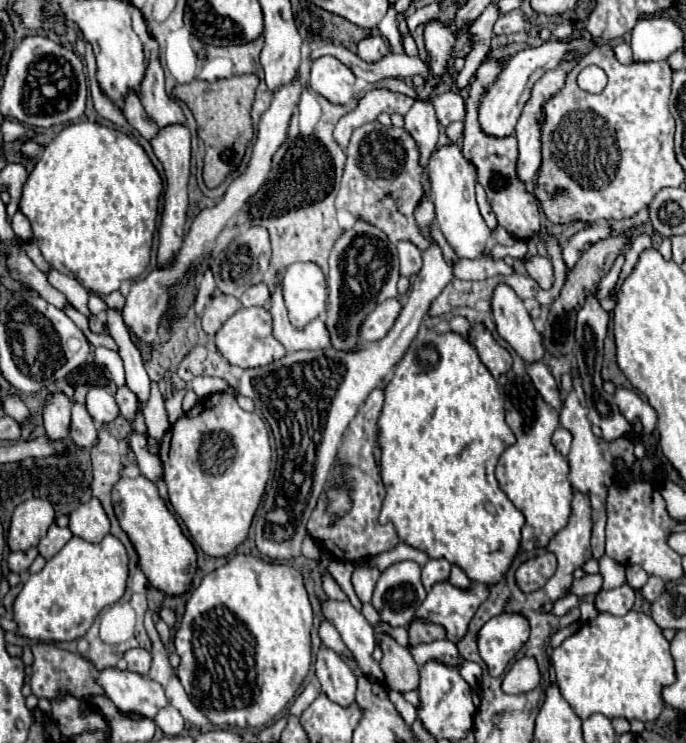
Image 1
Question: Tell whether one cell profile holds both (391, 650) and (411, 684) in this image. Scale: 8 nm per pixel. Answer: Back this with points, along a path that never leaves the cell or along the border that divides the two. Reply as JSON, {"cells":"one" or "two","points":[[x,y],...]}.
{"cells":"one","points":[[406,665]]}

